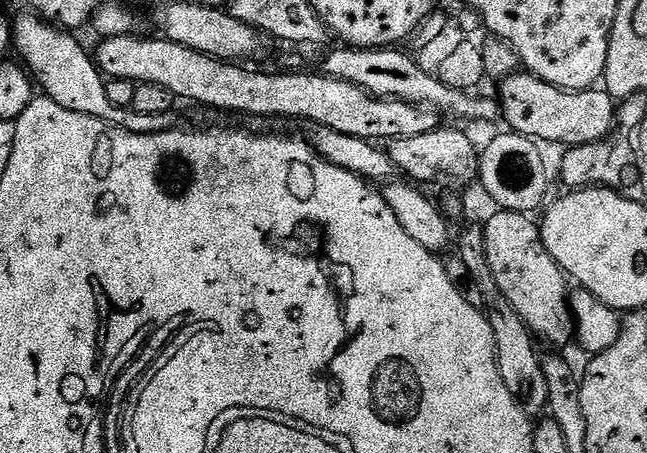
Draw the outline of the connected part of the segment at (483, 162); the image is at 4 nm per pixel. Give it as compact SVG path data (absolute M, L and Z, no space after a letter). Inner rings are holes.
M511 130L505 131L505 136L496 136L488 144L488 149L483 149L480 157L479 183L484 183L490 199L501 209L509 212L523 212L525 214L535 213L535 208L544 200L548 192L548 172L544 169L544 160L540 157L537 141L519 135Z

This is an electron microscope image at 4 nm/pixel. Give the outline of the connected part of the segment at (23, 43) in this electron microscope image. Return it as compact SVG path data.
M24 14L28 16L20 17L16 22L13 21L13 47L16 48L21 56L19 59L27 68L27 71L35 78L37 85L45 91L45 97L66 108L73 110L74 113L87 114L91 117L98 118L108 124L108 116L112 112L121 112L123 105L110 102L106 95L105 79L103 73L96 67L95 59L88 53L85 48L73 37L67 29L62 29L57 25L51 25L34 14Z

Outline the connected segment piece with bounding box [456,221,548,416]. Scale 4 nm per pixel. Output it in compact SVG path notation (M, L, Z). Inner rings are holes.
M479 222L468 223L461 232L457 233L458 242L457 259L465 263L469 268L470 276L477 283L478 290L483 294L483 302L486 309L488 321L491 329L494 330L496 361L499 364L499 374L516 400L524 405L528 415L538 416L547 409L547 388L546 378L542 368L541 355L537 354L537 343L521 316L514 306L510 305L506 296L498 290L493 271L490 268L489 259L486 258L486 244L484 224ZM540 413L540 414L538 414Z

